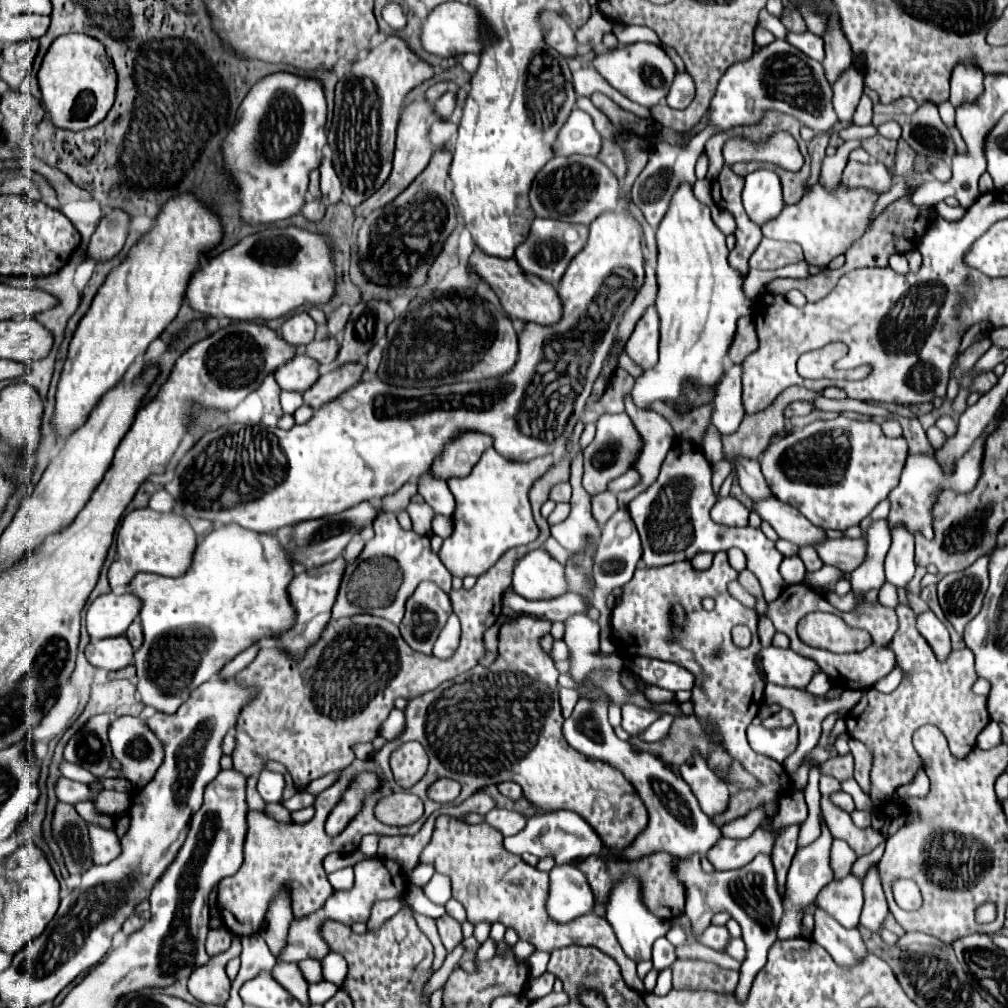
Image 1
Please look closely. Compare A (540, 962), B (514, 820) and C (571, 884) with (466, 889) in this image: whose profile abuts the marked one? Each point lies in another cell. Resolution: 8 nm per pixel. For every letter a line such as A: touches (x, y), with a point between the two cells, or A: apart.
A: touches (543, 950)
B: touches (494, 828)
C: touches (549, 914)

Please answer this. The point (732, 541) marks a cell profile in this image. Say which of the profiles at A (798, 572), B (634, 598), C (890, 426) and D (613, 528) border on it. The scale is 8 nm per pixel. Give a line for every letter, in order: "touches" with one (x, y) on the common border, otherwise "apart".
A: touches (780, 573)
B: touches (665, 565)
C: apart
D: touches (638, 534)

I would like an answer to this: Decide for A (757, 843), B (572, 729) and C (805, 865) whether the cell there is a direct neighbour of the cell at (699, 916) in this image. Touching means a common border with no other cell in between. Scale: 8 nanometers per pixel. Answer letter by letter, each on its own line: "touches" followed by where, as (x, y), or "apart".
A: touches (745, 864)
B: touches (691, 856)
C: touches (781, 918)

